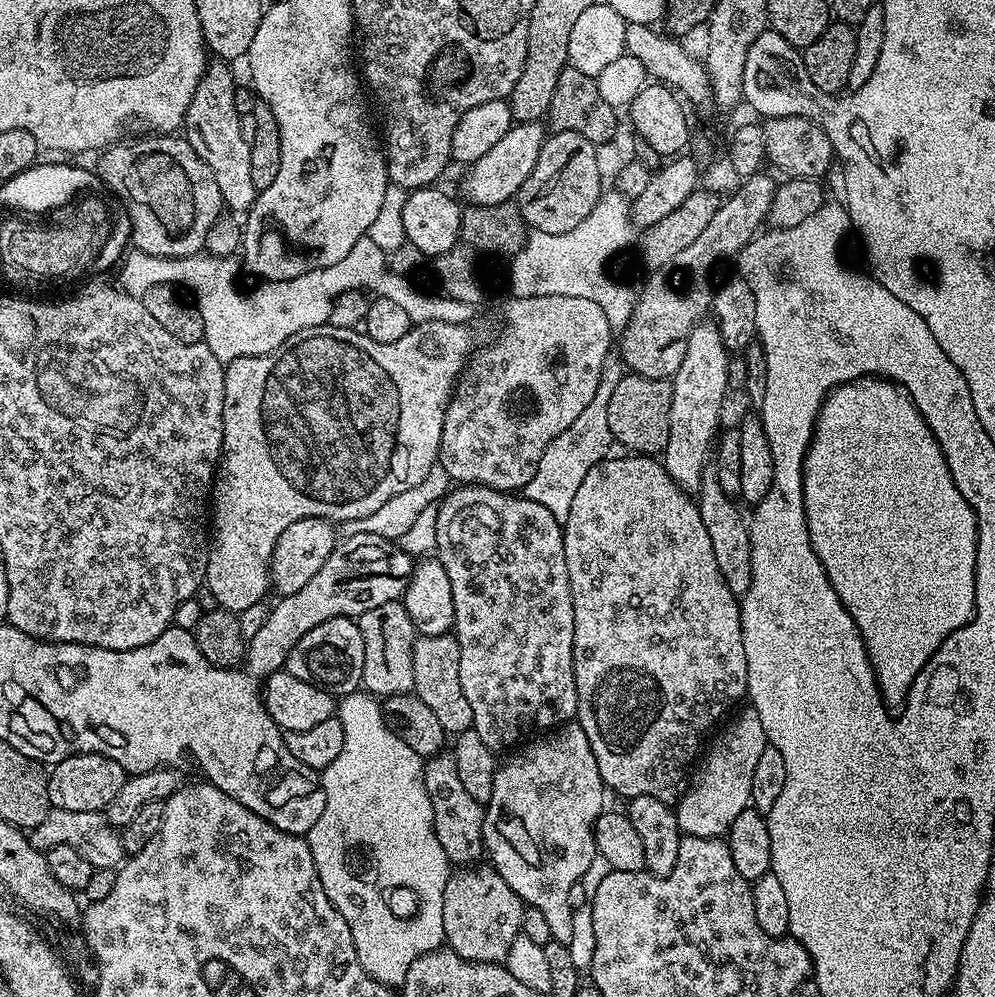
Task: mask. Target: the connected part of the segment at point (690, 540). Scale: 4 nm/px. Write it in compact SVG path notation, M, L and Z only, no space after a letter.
M643 454L620 455L624 456L613 455L611 458L599 460L590 470L590 474L582 478L582 486L578 486L577 492L574 493L570 514L566 514L566 522L562 526L566 570L574 602L574 682L578 694L575 719L582 726L582 730L586 730L586 738L590 738L590 750L594 750L598 770L609 793L617 792L618 795L624 796L623 798L649 796L675 805L682 795L681 788L686 780L684 767L688 763L691 765L701 751L700 739L711 730L712 723L731 704L739 705L739 700L745 699L748 690L740 600L732 593L730 586L726 586L722 570L718 570L718 561L714 559L714 546L710 546L710 534L706 534L706 526L702 526L702 514L695 499L676 485L674 478L670 478L659 459Z

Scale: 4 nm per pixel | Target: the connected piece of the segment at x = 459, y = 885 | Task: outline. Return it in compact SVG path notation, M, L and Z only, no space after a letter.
M464 866L453 871L442 898L442 930L447 947L479 964L507 961L514 938L521 935L525 902L491 866Z

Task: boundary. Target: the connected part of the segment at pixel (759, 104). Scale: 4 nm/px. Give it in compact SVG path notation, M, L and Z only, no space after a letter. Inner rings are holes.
M771 30L760 33L750 46L741 90L743 103L748 103L760 118L804 116L808 113L808 104L820 104L820 96L824 93L813 86L803 63L798 62L798 49L786 42L782 34ZM812 96L816 96L816 100L812 100Z

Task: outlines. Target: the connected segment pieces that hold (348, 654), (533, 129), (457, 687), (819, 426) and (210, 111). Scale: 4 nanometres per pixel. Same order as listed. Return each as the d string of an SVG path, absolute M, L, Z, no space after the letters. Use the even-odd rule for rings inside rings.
M346 616L330 618L302 634L294 650L290 650L286 665L286 670L294 674L294 678L302 678L302 682L310 682L337 698L349 696L361 687L363 669L364 643L360 626L355 619Z
M513 123L506 134L502 134L495 146L490 146L482 158L467 165L464 176L464 196L468 204L478 206L498 206L509 203L520 192L520 188L530 178L530 170L534 170L534 162L538 162L538 154L546 139L546 128L543 123Z
M455 635L420 636L412 648L414 658L414 694L438 714L438 722L442 722L445 733L459 734L472 727L474 710L470 710L470 702L466 702L466 694L462 694L462 682L458 682L458 658L460 647Z
M861 378L853 380L851 384L842 384L832 389L820 413L816 416L816 429L812 432L812 441L808 447L808 453L804 456L804 513L808 523L810 542L814 546L814 554L822 562L826 574L830 578L830 586L838 594L844 608L854 618L858 630L864 639L864 645L868 651L868 657L872 668L876 672L876 686L884 697L884 703L889 709L899 709L907 705L910 700L908 691L916 679L921 679L922 673L929 667L930 661L936 651L942 646L942 642L954 630L958 630L972 619L976 611L976 515L974 510L962 498L958 486L954 486L954 478L949 475L944 480L888 480L888 476L932 476L938 470L946 469L946 458L930 430L928 421L922 418L922 414L916 408L916 401L909 393L905 392L899 384L883 378Z
M212 62L205 68L184 115L182 135L190 142L198 158L210 166L210 174L214 174L214 182L218 182L225 205L229 209L232 207L233 213L244 214L255 202L258 189L250 175L250 143L242 138L241 114L234 108L238 80L232 77L228 68L231 67L224 62Z

